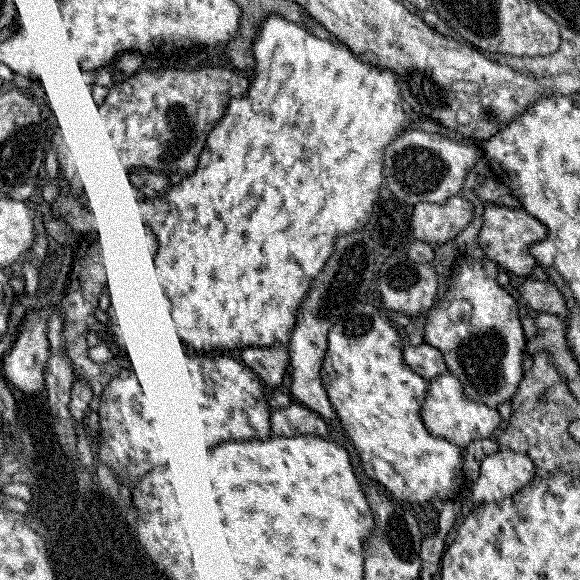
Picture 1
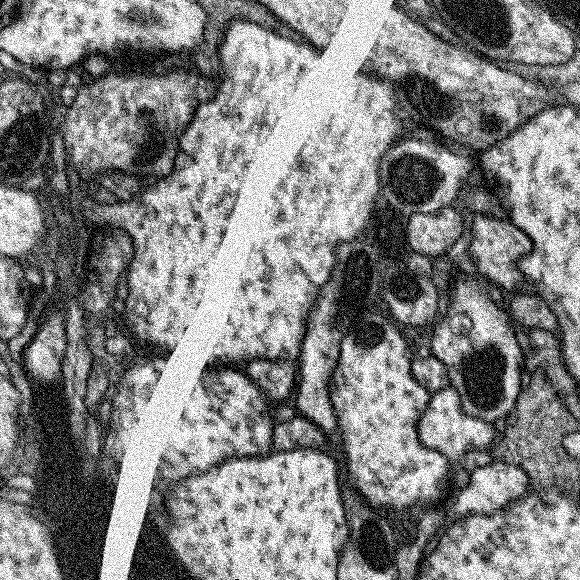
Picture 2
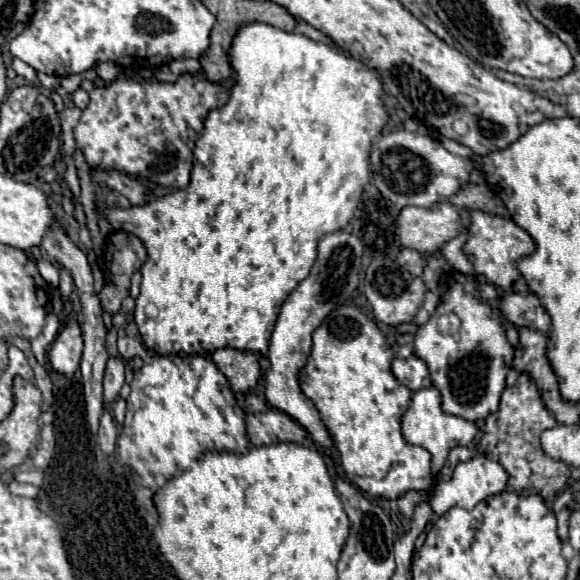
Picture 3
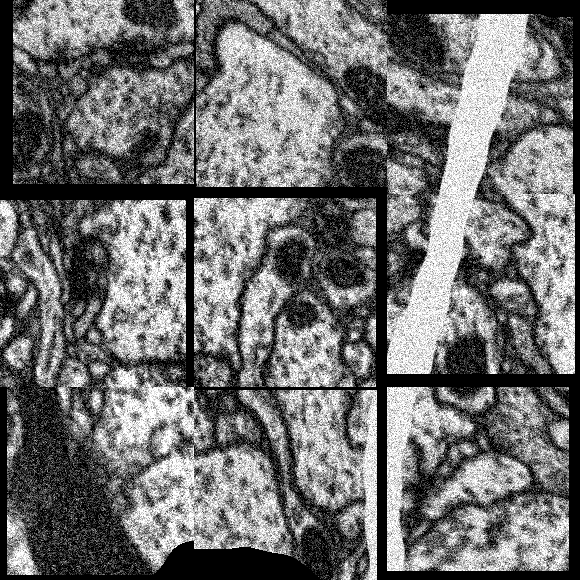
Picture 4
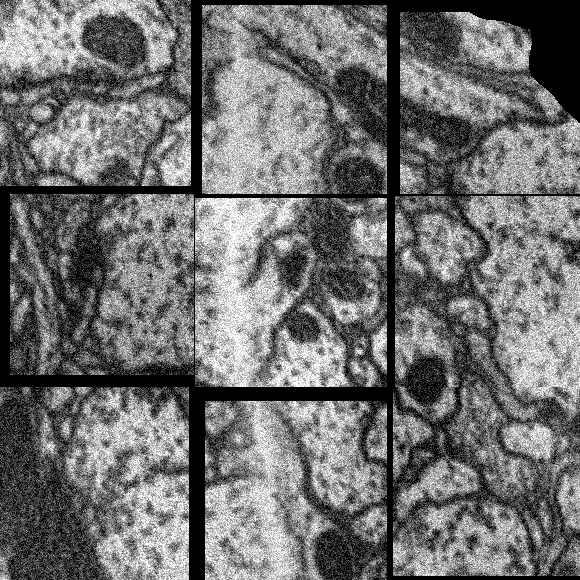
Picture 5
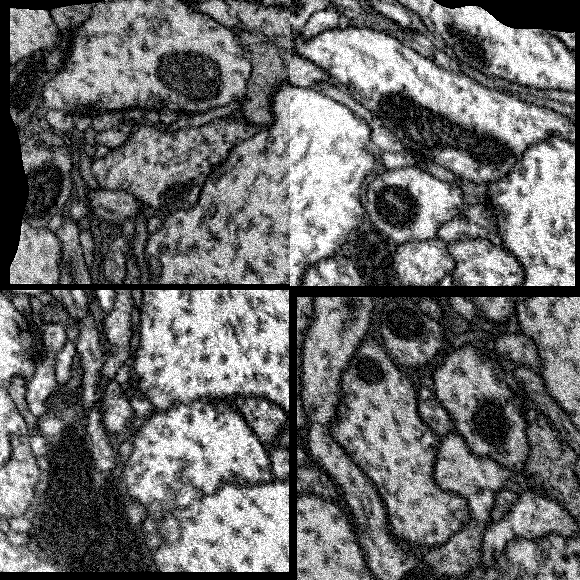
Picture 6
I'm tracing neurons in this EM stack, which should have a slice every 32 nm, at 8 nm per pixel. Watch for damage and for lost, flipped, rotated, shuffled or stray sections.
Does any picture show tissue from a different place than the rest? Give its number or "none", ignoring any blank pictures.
none

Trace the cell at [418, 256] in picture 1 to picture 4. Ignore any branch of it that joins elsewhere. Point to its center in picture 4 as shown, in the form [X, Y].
[365, 254]

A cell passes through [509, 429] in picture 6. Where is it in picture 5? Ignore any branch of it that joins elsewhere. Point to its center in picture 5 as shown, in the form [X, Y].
[424, 357]

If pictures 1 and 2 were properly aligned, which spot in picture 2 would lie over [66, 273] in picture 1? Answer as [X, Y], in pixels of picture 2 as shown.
[82, 266]

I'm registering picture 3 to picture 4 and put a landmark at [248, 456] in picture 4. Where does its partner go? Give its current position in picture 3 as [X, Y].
[290, 455]

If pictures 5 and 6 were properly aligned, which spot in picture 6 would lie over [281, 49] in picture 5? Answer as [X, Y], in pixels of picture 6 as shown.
[329, 79]

